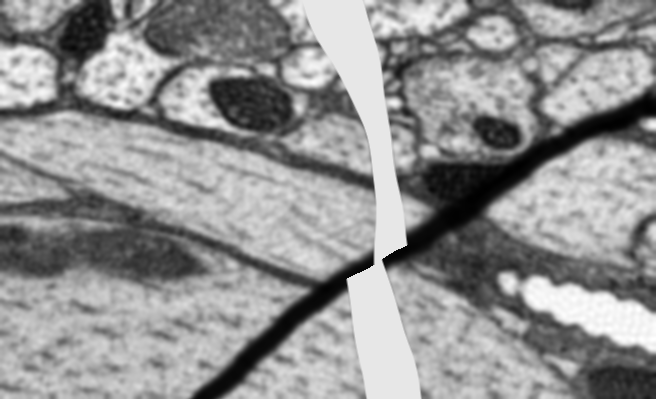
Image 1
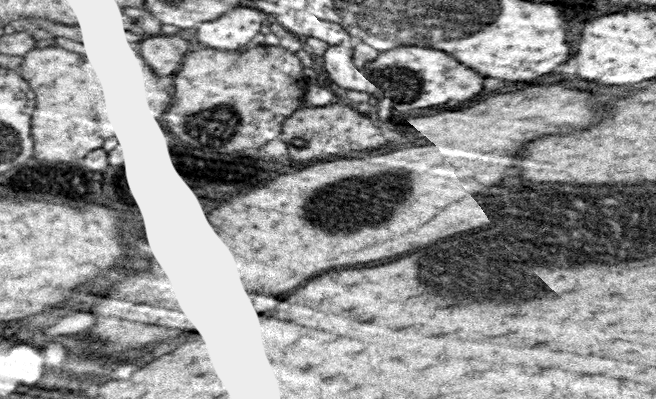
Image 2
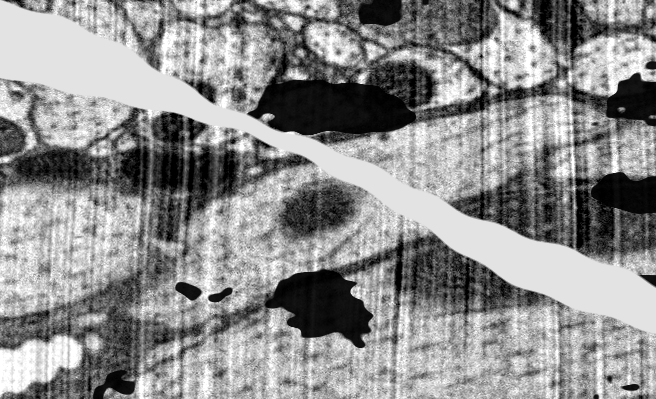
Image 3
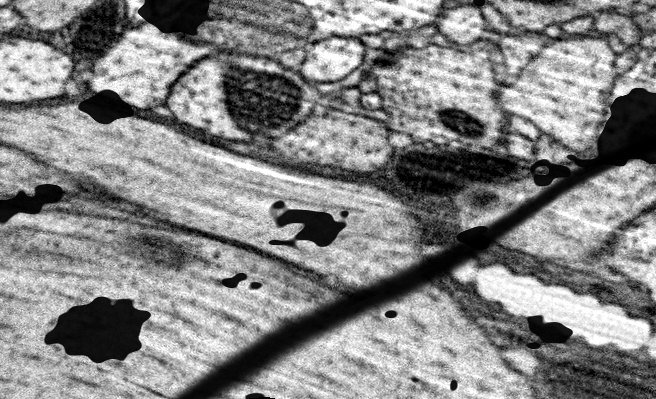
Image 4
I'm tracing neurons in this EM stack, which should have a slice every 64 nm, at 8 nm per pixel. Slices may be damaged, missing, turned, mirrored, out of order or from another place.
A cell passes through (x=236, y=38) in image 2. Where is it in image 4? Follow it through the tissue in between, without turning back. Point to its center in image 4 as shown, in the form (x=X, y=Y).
(x=461, y=24)

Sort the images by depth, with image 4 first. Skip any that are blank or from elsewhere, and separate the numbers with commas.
4, 1, 3, 2

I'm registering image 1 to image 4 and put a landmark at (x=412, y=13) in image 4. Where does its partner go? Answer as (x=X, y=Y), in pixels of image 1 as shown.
(x=438, y=17)

